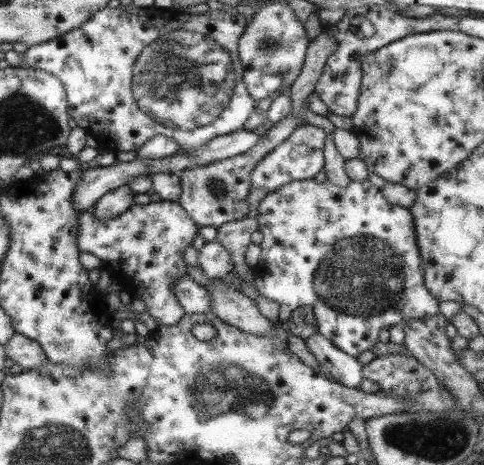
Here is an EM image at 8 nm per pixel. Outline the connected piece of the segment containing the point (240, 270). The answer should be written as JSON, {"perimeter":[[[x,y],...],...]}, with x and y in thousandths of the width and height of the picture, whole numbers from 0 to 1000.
{"perimeter":[[[525,456],[504,471],[469,475],[446,492],[444,516],[475,546],[481,585],[502,602],[521,606],[523,578],[506,563],[506,544],[510,527],[519,523],[514,505],[531,495]]]}

